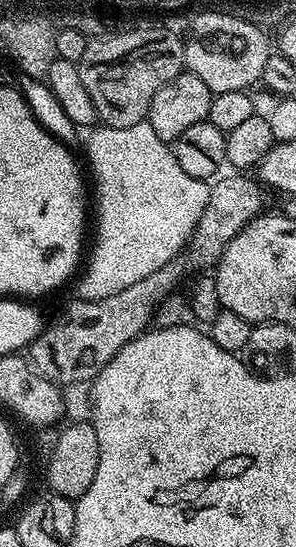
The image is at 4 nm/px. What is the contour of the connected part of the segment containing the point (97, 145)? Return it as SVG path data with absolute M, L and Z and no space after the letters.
M147 121L126 127L101 125L90 130L88 135L85 151L89 154L89 163L97 178L97 244L93 247L89 264L88 259L84 264L85 272L84 267L80 272L79 295L82 299L106 299L127 285L135 285L135 281L155 273L160 267L174 262L182 254L207 205L210 184L183 173L179 161L173 156L172 146L161 139Z

